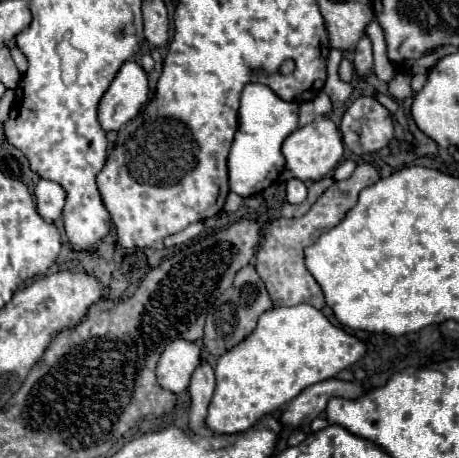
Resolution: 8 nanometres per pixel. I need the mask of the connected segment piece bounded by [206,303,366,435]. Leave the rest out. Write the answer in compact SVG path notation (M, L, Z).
M308 303L268 309L248 341L242 341L218 359L216 391L208 407L206 427L218 435L244 433L262 417L284 407L304 387L336 377L364 353L364 341L332 325L322 311Z

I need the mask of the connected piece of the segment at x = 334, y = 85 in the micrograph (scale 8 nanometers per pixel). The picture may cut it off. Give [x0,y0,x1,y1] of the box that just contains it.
[322,49,352,103]

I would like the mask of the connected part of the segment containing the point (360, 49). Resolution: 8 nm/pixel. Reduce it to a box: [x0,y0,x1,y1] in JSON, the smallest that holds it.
[354,35,372,75]

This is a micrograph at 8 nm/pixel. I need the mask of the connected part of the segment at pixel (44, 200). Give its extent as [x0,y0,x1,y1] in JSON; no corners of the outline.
[34,179,64,221]

